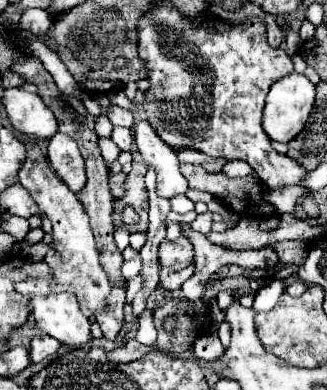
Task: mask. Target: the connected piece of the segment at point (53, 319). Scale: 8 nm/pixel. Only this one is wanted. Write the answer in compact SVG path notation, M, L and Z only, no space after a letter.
M61 292L51 296L35 296L31 306L37 326L55 340L71 348L79 348L91 340L89 320L81 312L73 294Z

